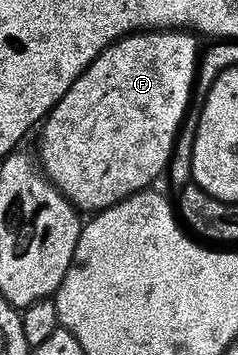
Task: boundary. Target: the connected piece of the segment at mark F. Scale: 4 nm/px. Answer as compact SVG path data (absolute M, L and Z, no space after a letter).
M182 28L127 34L125 38L118 39L104 52L100 52L100 56L96 56L96 60L91 66L77 78L72 84L72 88L68 88L68 92L64 92L62 99L46 115L40 126L42 135L38 138L37 161L40 163L42 173L50 179L50 183L79 211L97 212L106 210L112 204L137 194L139 190L153 187L155 185L154 181L161 174L163 177L164 171L170 164L170 153L174 150L174 140L178 136L178 128L182 125L182 118L186 114L187 106L190 105L190 91L194 88L194 76L200 57L200 45L198 46L197 41L199 42L199 39L193 33Z

